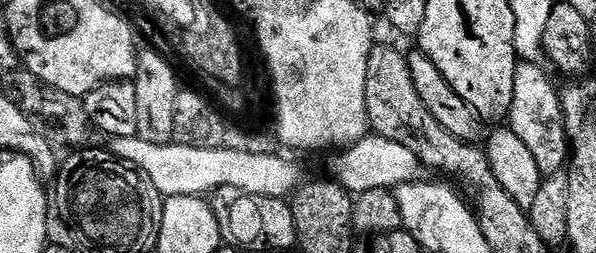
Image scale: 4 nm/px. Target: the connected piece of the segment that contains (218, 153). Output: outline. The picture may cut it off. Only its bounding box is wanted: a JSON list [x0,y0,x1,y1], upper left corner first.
[107,135,300,198]

